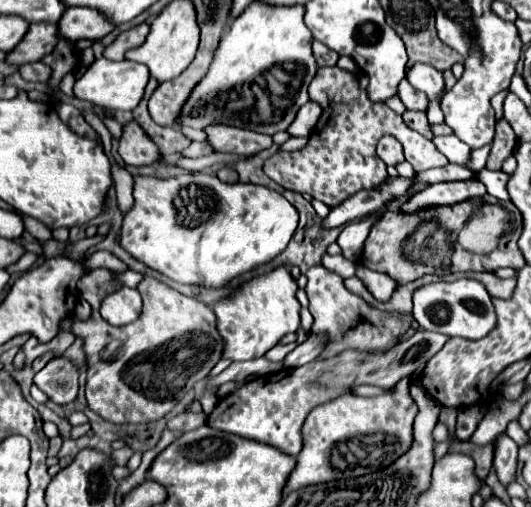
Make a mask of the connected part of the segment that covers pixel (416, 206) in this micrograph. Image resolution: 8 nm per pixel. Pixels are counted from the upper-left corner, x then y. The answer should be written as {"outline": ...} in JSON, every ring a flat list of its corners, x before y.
{"outline":[[458,180,458,182,440,182,440,184,430,184,424,190,412,194,412,198,400,208,404,214,416,214,426,208,434,206,452,206,458,202,464,202,474,196,484,196,486,188,480,180]]}

